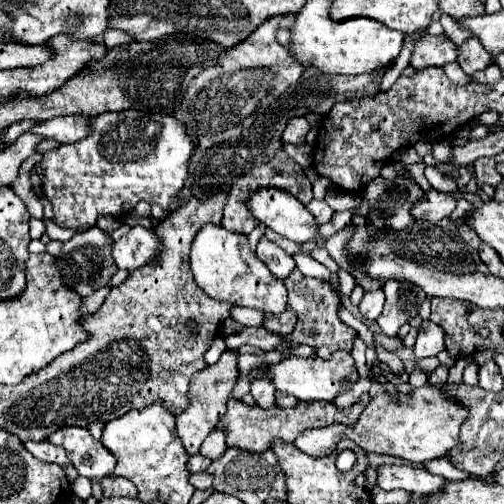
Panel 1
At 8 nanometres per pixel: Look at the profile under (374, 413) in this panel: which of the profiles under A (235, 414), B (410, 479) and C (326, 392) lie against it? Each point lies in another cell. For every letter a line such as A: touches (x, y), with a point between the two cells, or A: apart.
A: touches (334, 423)
B: touches (414, 464)
C: apart

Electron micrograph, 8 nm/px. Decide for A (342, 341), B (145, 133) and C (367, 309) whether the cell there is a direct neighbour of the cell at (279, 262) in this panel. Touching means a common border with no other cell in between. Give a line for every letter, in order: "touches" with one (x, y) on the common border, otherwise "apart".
A: touches (289, 274)
B: apart
C: apart

